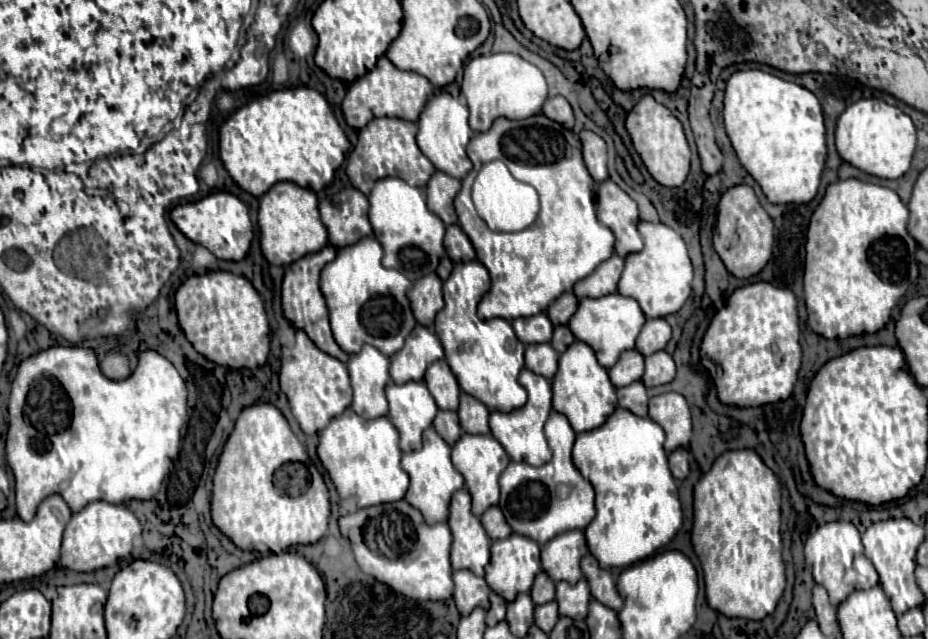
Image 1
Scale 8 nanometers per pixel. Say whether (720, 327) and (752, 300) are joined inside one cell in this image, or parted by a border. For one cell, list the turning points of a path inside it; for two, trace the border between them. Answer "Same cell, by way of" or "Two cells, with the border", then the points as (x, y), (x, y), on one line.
Same cell, by way of (716, 323)

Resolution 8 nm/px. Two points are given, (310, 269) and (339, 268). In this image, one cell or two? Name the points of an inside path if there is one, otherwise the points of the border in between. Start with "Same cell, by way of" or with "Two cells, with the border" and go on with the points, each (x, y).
Two cells, with the border (337, 249), (335, 259), (321, 270), (319, 282), (321, 292), (325, 297), (327, 310), (329, 311), (330, 323)

